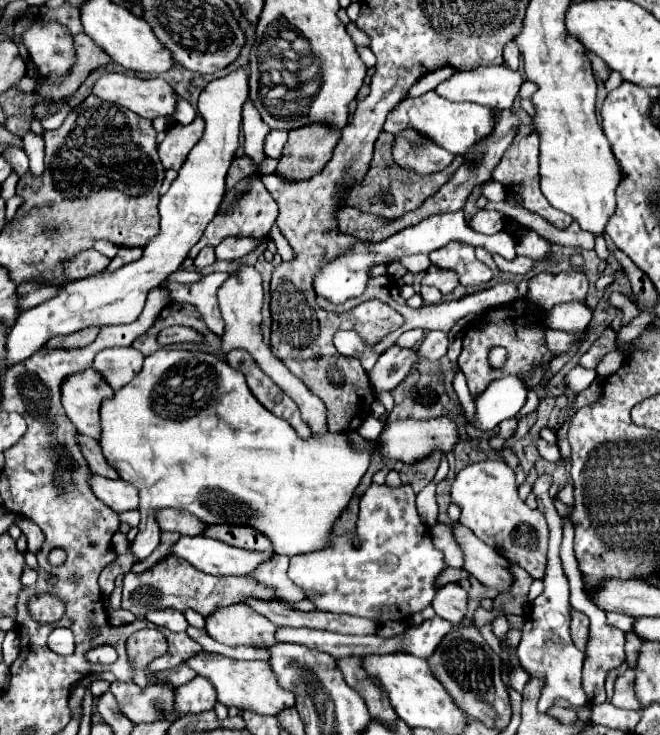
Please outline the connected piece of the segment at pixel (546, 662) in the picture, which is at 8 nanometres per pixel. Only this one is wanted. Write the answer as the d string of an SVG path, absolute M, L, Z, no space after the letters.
M540 475L534 483L532 493L538 497L538 509L546 515L548 527L550 527L550 549L548 549L548 567L546 567L546 577L544 577L544 593L534 599L532 611L530 611L530 621L524 623L522 629L522 641L518 645L518 659L522 667L532 675L532 677L544 677L546 687L542 691L542 697L538 701L538 711L546 713L556 699L566 699L570 701L576 709L588 707L590 703L586 701L586 693L580 683L582 675L582 663L584 655L574 647L572 637L570 637L570 601L568 601L568 579L562 571L560 563L560 541L562 541L562 527L560 527L560 515L554 509L554 499L550 497L548 489L552 485L550 475Z

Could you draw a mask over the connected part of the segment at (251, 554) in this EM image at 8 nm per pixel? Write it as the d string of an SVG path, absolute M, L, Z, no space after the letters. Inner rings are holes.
M180 537L170 555L182 557L196 569L210 575L250 575L260 563L274 557L274 551L248 551L210 537Z

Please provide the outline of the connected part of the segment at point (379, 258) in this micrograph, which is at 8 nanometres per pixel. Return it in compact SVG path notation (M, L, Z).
M456 211L456 213L440 213L440 215L430 215L430 217L424 217L420 223L384 239L384 241L356 241L348 253L336 257L334 261L328 261L324 263L316 275L314 275L314 291L316 295L322 295L324 299L328 299L330 303L334 305L342 305L344 301L352 299L352 297L360 297L366 287L368 287L368 281L370 281L370 271L372 267L376 265L388 265L400 257L406 257L406 255L416 255L416 253L432 253L440 247L444 247L448 241L462 241L462 243L468 243L468 245L474 245L474 247L482 247L486 249L490 255L498 253L500 257L512 261L516 257L516 251L514 251L514 239L512 235L500 231L496 235L480 235L476 231L472 231L464 219L464 211Z

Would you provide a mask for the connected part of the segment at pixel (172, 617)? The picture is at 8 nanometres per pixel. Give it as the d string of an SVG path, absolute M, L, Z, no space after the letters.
M166 609L166 611L150 611L146 615L146 619L150 623L154 623L158 627L164 627L164 629L170 629L170 631L186 631L186 627L188 627L184 613L172 611L172 609Z

